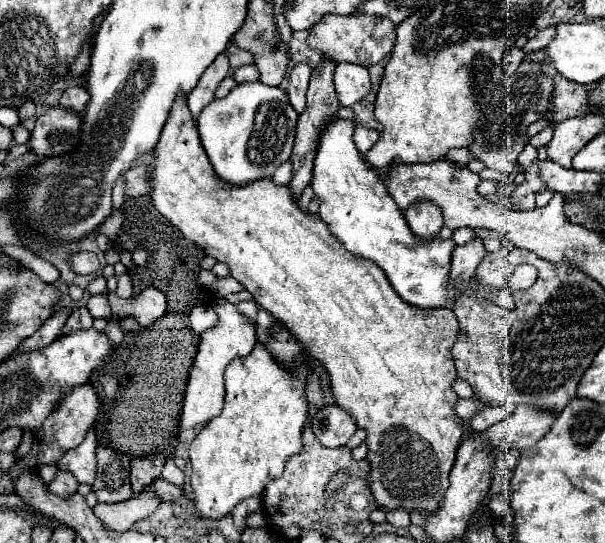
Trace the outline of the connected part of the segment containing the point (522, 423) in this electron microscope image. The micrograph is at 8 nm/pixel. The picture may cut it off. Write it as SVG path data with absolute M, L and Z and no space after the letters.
M518 405L504 421L486 429L486 441L498 449L528 449L550 429L554 413L534 409L530 405Z

